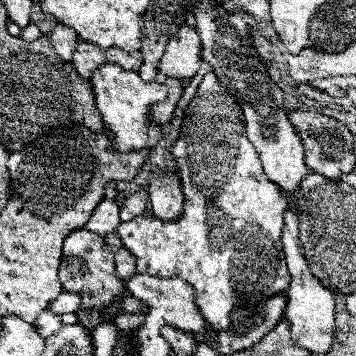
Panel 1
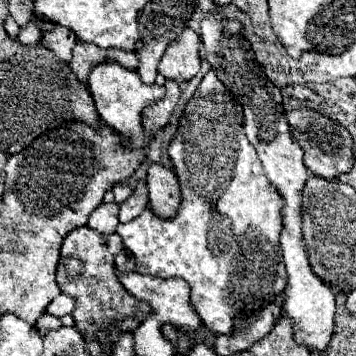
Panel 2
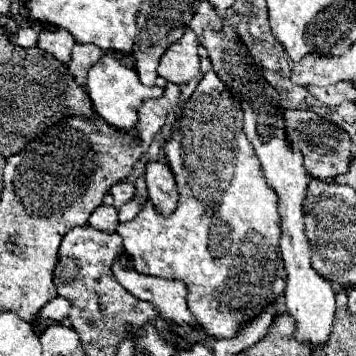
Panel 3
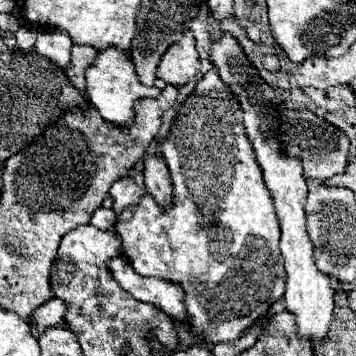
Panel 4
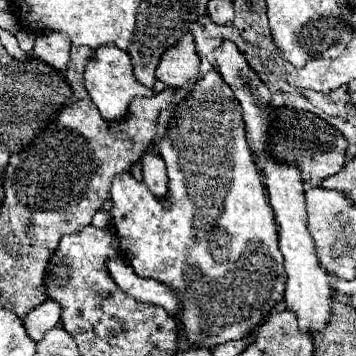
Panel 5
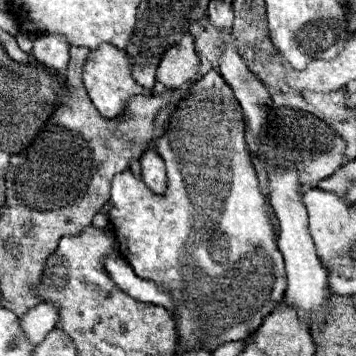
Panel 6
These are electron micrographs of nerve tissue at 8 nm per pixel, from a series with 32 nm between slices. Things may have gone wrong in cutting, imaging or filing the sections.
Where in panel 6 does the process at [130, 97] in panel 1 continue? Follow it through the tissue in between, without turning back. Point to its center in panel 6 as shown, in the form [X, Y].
[106, 77]

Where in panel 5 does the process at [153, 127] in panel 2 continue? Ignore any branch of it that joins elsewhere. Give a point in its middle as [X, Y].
[54, 187]

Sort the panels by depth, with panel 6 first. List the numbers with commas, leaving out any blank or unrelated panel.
6, 5, 4, 3, 2, 1

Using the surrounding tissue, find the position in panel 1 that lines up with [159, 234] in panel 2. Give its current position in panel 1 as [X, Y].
[159, 234]

